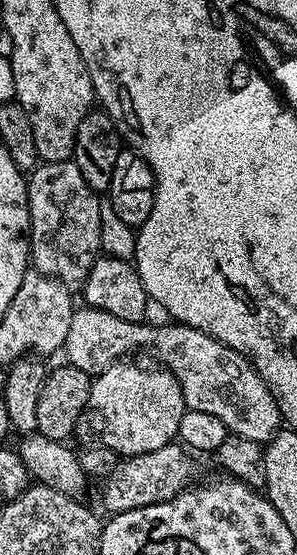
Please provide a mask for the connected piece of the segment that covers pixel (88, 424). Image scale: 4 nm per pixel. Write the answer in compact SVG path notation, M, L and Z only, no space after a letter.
M119 361L101 371L99 375L93 376L88 405L84 405L84 413L74 430L79 444L107 447L120 457L129 457L140 453L152 453L152 449L160 449L178 439L180 417L184 417L188 408L176 377L162 365L154 365L149 371L138 363L130 362L134 361Z

